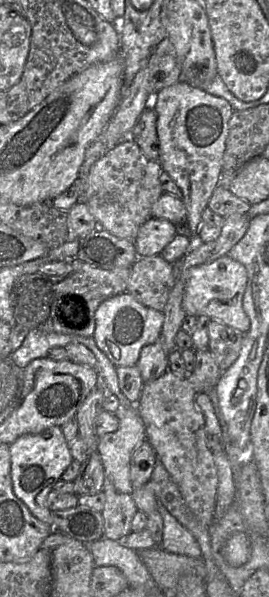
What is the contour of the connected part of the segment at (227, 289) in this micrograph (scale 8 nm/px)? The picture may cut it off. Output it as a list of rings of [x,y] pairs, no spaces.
[[[222,256],[188,270],[182,307],[187,315],[208,316],[245,334],[250,329],[250,320],[242,304],[246,285],[246,268],[230,256]]]

